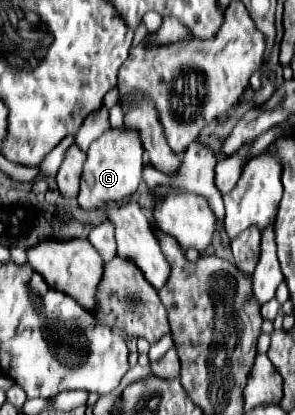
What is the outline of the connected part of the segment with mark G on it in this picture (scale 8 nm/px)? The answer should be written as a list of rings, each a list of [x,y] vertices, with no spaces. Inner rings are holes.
[[[109,129],[97,141],[91,143],[87,151],[85,169],[81,175],[81,191],[79,191],[79,207],[83,211],[103,209],[109,203],[121,203],[129,199],[137,185],[141,183],[143,171],[143,147],[139,141],[139,133],[133,129]]]

